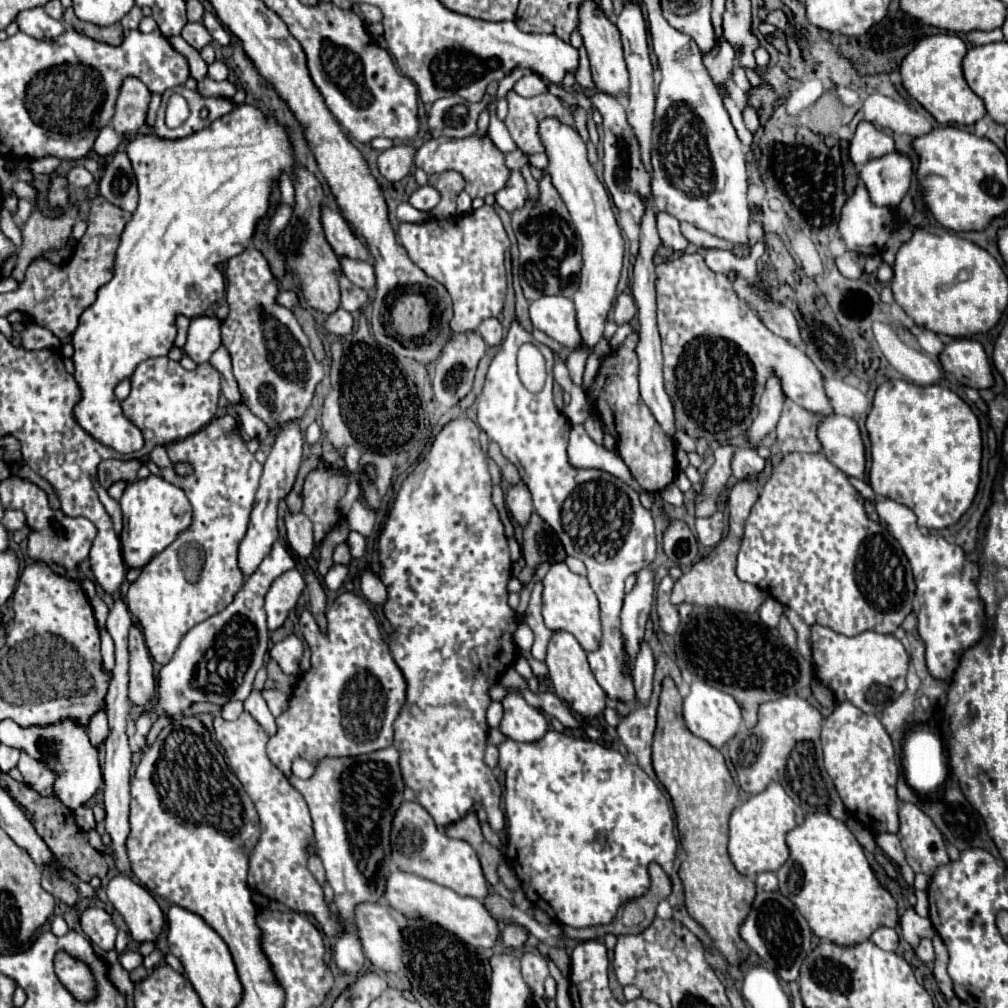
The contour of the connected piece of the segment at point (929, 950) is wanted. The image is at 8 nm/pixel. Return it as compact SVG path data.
M921 938L921 942L919 942L919 946L915 948L915 954L917 954L917 958L921 960L921 962L933 962L933 944L931 944L931 940L929 938Z

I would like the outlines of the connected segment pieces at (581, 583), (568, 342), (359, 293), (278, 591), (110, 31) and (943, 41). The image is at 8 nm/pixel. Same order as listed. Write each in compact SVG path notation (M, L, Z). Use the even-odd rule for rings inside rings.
M555 562L547 576L543 578L543 620L549 630L571 632L579 644L589 652L599 646L601 640L601 620L599 620L599 600L589 586L589 580L567 568L565 562Z
M563 294L541 296L539 300L533 300L529 306L529 314L533 326L545 332L555 342L567 348L577 348L581 344L573 302Z
M341 276L341 306L347 310L347 312L357 312L361 310L361 306L369 300L369 294L361 288L357 288L355 284L349 282L349 278Z
M295 568L287 570L285 574L281 574L279 578L273 580L273 584L265 596L265 612L267 612L269 632L277 630L285 622L289 610L295 608L303 588L305 588L305 580Z
M67 8L67 10L65 10L63 20L65 20L69 26L73 26L79 34L85 34L87 38L105 42L105 44L109 44L109 46L119 46L119 44L123 42L123 28L121 28L119 22L117 22L117 24L111 24L111 26L105 26L105 28L95 26L95 24L91 24L91 22L81 22L81 20L75 16L73 8Z
M931 34L917 42L917 46L901 60L899 72L903 88L913 96L939 124L975 124L983 118L983 100L967 86L961 70L961 60L967 44L957 34Z

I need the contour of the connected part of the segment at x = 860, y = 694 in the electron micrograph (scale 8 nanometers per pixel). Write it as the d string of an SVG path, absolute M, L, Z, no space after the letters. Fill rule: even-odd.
M811 626L811 654L813 676L833 690L835 702L853 702L865 714L881 714L887 704L905 692L905 674L909 654L903 644L891 634L861 632L857 636L843 636L831 628Z

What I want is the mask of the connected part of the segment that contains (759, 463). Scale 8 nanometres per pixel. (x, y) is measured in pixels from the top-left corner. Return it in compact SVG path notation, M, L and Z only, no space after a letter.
M737 448L735 456L733 456L733 462L731 462L733 476L737 480L753 478L753 476L757 476L759 472L765 470L765 464L767 464L767 460L761 458L757 454L757 450L753 450L753 448Z

